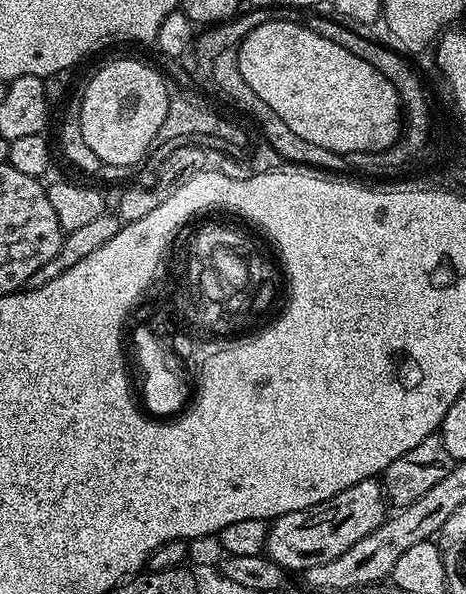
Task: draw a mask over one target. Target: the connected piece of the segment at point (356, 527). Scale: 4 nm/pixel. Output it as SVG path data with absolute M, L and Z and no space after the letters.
M381 480L352 483L352 487L340 491L324 503L300 511L288 511L288 515L273 518L269 522L265 556L275 561L283 571L316 567L316 563L328 563L328 559L336 559L336 555L348 551L348 547L364 539L368 531L376 531L387 516L388 502Z

